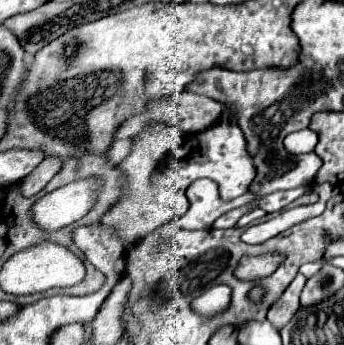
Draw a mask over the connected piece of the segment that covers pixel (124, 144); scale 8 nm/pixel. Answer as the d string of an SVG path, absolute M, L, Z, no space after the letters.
M118 139L118 141L114 141L114 147L110 149L110 161L118 165L132 151L132 145L134 145L132 139Z

